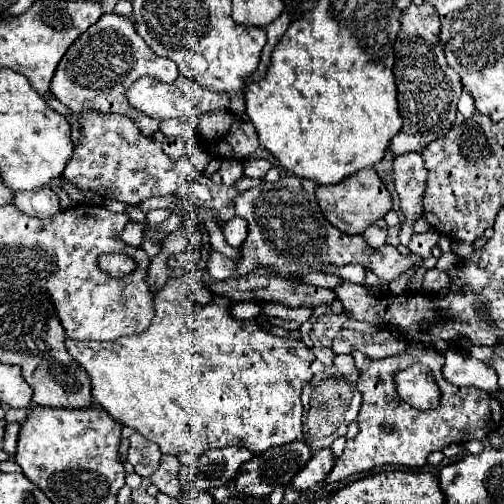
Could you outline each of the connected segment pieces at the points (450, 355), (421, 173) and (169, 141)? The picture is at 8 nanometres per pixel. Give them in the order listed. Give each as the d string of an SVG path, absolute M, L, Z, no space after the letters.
M449 349L445 353L445 379L449 379L455 385L467 385L467 387L479 387L487 393L495 393L497 389L497 373L493 367L485 365L483 361L477 361L469 353L453 351Z
M405 153L395 157L395 189L399 195L399 209L405 217L399 231L401 245L407 245L413 235L413 225L423 217L421 197L425 191L425 167L421 153Z
M165 137L162 148L172 162L186 156L186 143L180 137Z

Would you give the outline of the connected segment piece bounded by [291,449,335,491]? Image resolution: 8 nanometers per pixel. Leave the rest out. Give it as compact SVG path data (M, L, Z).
M323 449L319 453L315 453L313 459L309 461L309 465L305 465L305 469L301 473L297 473L297 477L293 477L291 489L305 491L305 489L311 489L317 483L323 483L325 475L333 467L333 461L335 459L333 459L331 449Z

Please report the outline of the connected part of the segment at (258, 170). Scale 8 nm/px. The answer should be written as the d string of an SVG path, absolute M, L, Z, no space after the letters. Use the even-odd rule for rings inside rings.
M249 157L249 159L243 161L243 177L259 179L259 177L263 177L269 169L271 169L271 163L269 163L267 159L255 159L255 157Z

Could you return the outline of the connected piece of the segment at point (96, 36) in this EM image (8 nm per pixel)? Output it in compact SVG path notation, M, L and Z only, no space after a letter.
M103 13L101 19L69 47L69 53L65 53L65 61L61 61L53 77L51 93L73 113L85 113L91 109L99 113L121 113L133 119L145 137L153 137L159 131L157 121L149 121L149 117L125 105L125 89L129 89L129 85L133 85L143 75L155 77L163 83L173 83L179 77L179 71L173 61L157 57L145 45L131 19L117 13Z

